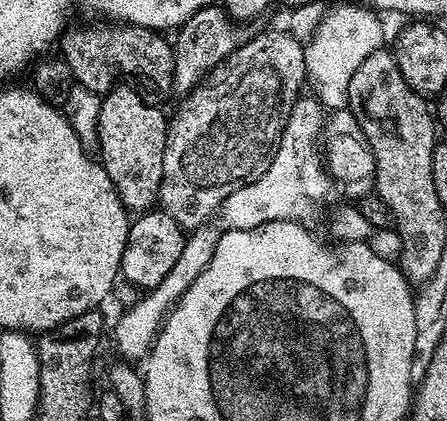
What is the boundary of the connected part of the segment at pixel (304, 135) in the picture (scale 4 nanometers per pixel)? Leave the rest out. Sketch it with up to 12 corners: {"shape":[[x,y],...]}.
{"shape":[[297,101],[266,175],[187,236],[170,275],[124,309],[112,337],[128,363],[214,259],[224,231],[308,223],[334,188],[326,110]]}

